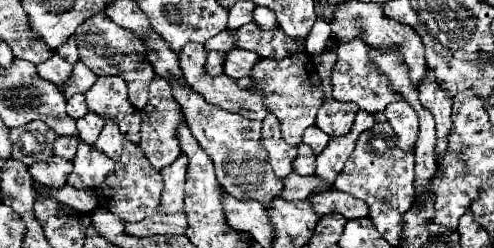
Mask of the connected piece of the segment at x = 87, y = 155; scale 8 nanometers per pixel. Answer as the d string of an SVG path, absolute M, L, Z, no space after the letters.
M86 142L78 144L72 164L74 170L68 176L68 184L74 188L98 188L98 184L102 184L102 180L114 172L114 162Z

